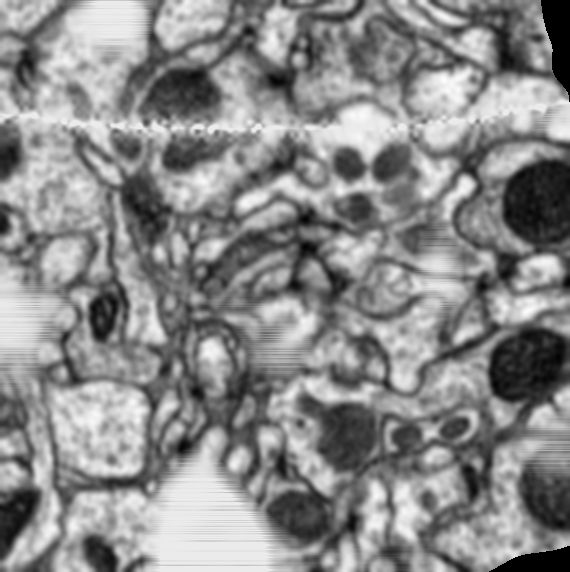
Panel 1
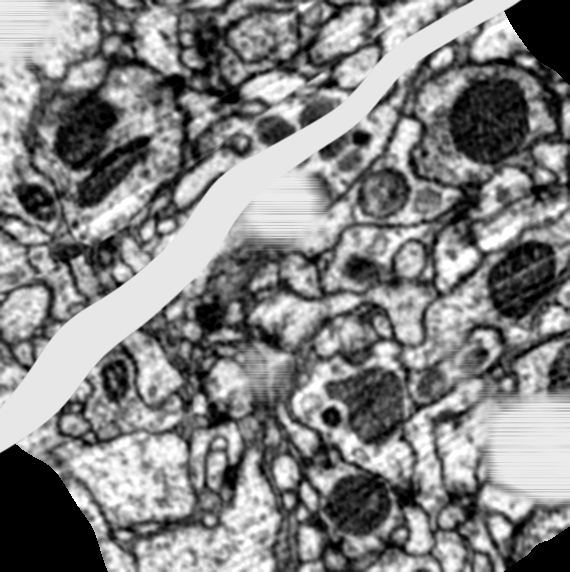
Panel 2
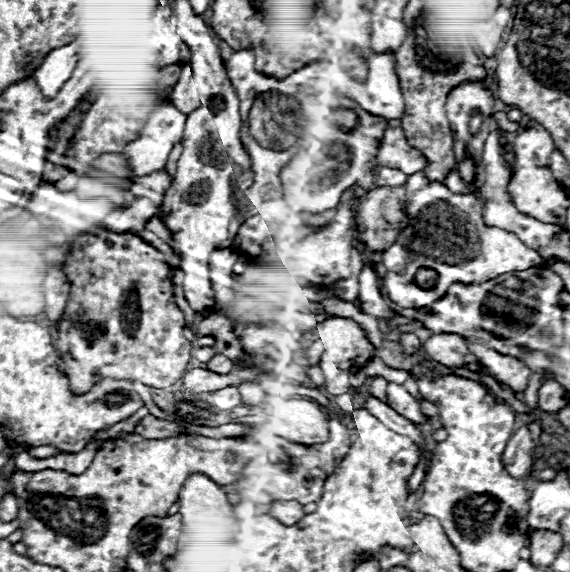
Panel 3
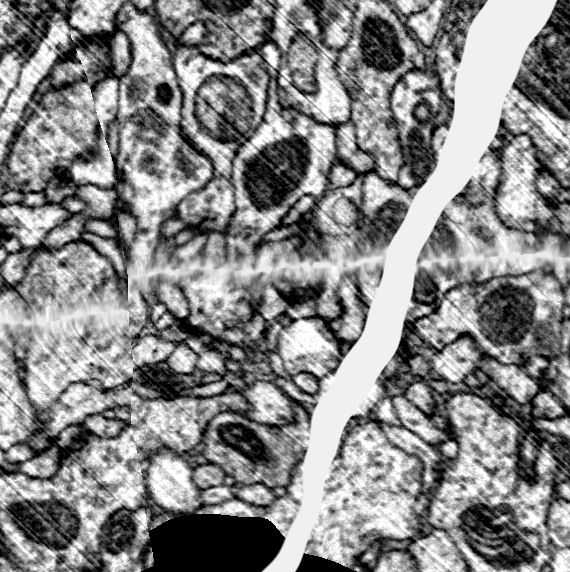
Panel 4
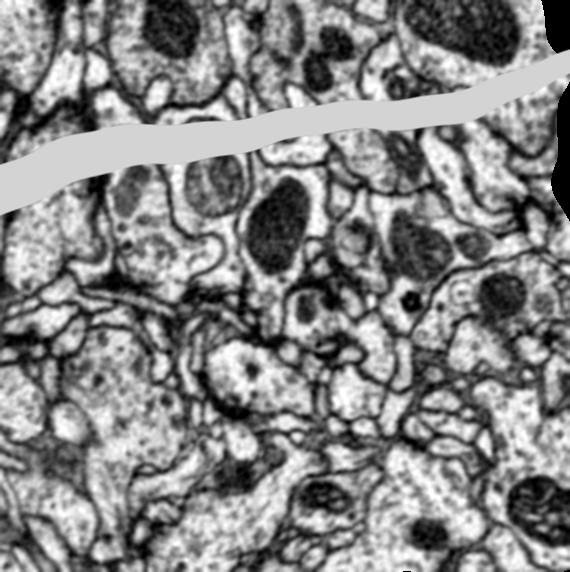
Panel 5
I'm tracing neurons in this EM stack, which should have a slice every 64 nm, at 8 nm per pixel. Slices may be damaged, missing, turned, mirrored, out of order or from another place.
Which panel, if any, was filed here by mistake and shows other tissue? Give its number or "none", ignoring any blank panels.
none

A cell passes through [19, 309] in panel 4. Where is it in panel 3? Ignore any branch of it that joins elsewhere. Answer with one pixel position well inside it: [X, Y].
[56, 289]

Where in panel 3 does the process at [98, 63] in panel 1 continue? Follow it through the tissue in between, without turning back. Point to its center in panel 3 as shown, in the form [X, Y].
[14, 364]

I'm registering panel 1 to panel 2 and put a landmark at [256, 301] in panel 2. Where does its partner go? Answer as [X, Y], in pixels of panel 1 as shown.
[263, 293]

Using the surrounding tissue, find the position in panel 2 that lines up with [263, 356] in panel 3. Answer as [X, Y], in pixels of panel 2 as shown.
[202, 304]

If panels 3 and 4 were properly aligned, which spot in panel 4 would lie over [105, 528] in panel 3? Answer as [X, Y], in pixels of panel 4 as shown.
[76, 529]

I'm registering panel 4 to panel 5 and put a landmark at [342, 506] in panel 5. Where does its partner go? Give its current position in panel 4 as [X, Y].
[266, 462]

